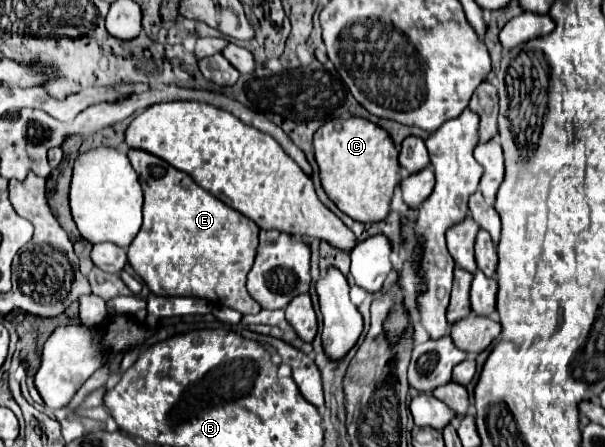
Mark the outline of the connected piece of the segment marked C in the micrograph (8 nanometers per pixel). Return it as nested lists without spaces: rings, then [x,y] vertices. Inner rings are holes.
[[[354,115],[348,119],[330,119],[314,135],[314,155],[320,167],[322,187],[342,213],[360,223],[386,219],[394,189],[402,181],[398,151],[386,129]]]

